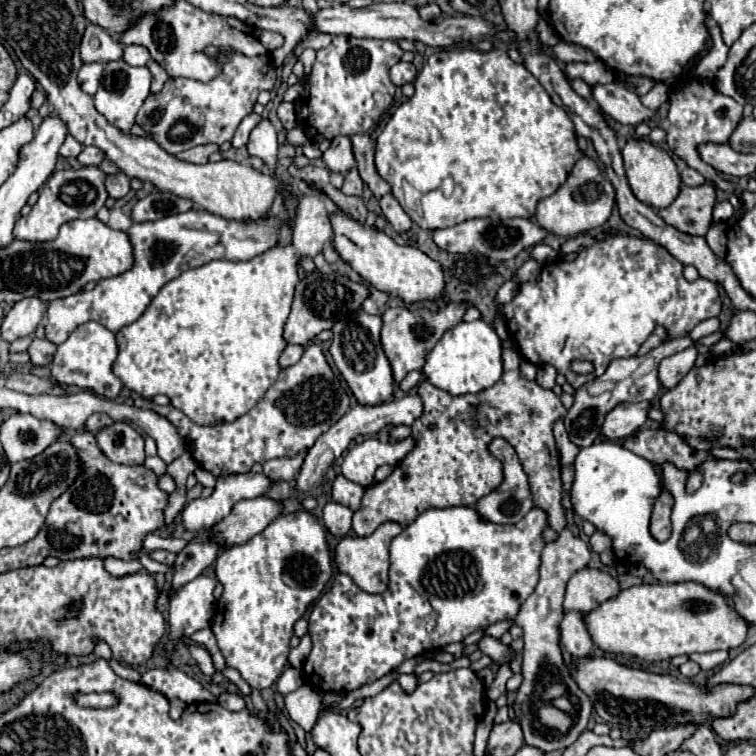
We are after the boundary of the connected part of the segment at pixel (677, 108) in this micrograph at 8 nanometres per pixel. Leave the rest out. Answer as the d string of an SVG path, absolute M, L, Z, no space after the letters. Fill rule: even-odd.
M696 80L696 82L684 82L680 84L676 90L672 90L670 94L670 110L668 110L668 146L670 150L680 156L688 166L692 166L694 170L698 170L708 182L712 182L716 188L720 188L726 194L736 194L740 200L740 206L734 210L730 222L736 222L740 218L740 210L742 210L742 186L738 182L726 181L722 176L708 164L704 164L696 152L698 144L704 142L728 142L728 138L732 136L732 132L736 130L738 122L742 120L742 106L736 104L736 100L732 100L730 96L724 94L716 94L710 82L704 80Z

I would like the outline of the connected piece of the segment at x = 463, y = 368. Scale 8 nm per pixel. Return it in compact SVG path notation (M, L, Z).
M484 320L460 322L456 328L444 332L432 352L428 352L422 372L428 382L452 396L482 392L484 388L496 384L496 380L502 376L502 342L496 330Z

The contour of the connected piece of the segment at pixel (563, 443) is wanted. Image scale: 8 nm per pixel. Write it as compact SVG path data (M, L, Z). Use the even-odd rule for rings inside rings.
M558 420L558 424L554 426L554 438L556 438L556 448L560 452L560 464L570 466L576 460L576 452L580 452L580 448L576 448L576 444L572 444L568 440L568 434L564 430L562 420Z

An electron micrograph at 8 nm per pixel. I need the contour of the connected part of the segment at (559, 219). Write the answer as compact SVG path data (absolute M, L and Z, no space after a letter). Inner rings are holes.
M582 156L576 162L576 166L570 170L566 182L552 196L538 202L534 220L550 234L572 238L580 232L602 226L612 214L614 196L616 194L614 194L614 188L610 184L610 180L600 172L596 162L590 160L588 156Z

